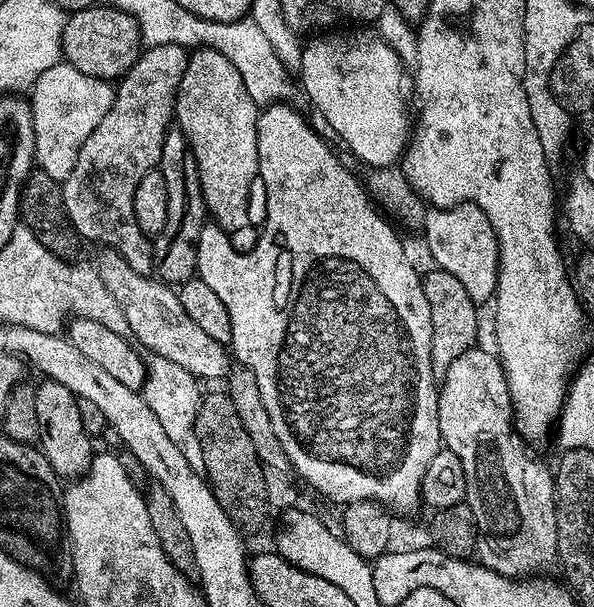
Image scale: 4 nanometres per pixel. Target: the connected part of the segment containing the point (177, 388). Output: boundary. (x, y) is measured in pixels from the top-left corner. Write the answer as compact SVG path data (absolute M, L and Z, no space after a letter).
M153 354L147 360L143 395L147 406L151 406L151 414L155 414L155 418L159 418L163 430L167 430L167 438L171 438L171 442L175 442L175 446L179 446L183 458L187 458L191 467L198 470L204 469L203 446L197 437L197 415L203 388L197 377L191 375L187 370L183 370L183 366L175 366L175 362Z

